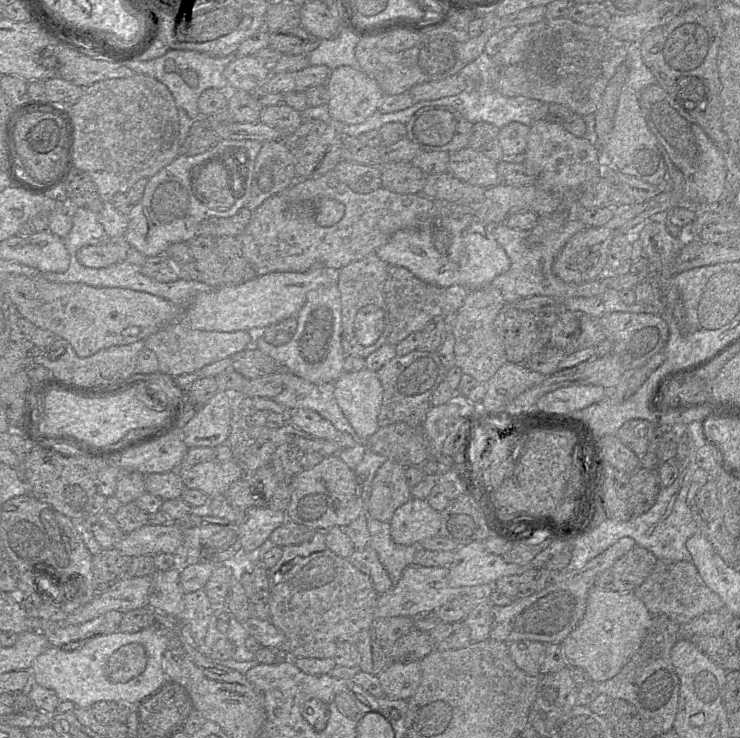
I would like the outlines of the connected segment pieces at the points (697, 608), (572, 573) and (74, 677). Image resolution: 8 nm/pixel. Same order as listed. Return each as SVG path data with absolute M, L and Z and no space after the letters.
M658 561L634 593L652 615L666 615L679 625L724 607L721 598L705 584L694 564L686 561Z
M623 537L604 552L588 561L582 568L562 570L553 583L530 596L512 599L506 606L493 606L493 623L489 639L503 643L519 640L561 644L582 620L590 589L595 577L612 565L636 545L631 537Z
M151 628L135 633L116 631L107 635L96 635L87 639L83 646L73 651L49 646L32 664L32 683L54 691L60 701L73 702L77 708L90 708L93 704L100 701L133 705L166 678L164 653L168 648L168 638Z

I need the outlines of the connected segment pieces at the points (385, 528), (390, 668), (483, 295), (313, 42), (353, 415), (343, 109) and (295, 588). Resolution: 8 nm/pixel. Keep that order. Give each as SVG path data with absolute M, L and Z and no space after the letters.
M367 515L367 527L370 533L369 546L376 551L394 586L401 579L404 569L413 564L419 546L396 543L391 536L389 522Z
M389 662L378 675L384 697L407 701L412 697L421 681L419 662Z
M488 284L469 290L464 303L456 312L456 323L452 331L455 339L455 366L460 368L463 374L468 374L473 377L478 384L487 383L496 371L507 361L503 345L494 330L494 321L504 305L505 300L502 297L500 290L492 284Z
M300 25L270 31L269 46L282 54L308 54L319 45L320 40Z
M366 367L357 372L343 372L334 381L334 397L356 434L368 439L378 428L378 414L382 404L382 386L378 375Z
M350 66L332 69L326 83L330 116L346 124L360 124L379 109L384 92L362 70Z
M317 531L310 539L300 544L282 547L283 554L281 558L274 567L268 570L270 581L270 596L268 599L270 607L270 621L284 635L286 639L286 651L290 658L333 658L340 642L356 644L363 633L372 628L375 620L375 605L379 594L374 589L370 577L355 568L348 559L342 558L331 551L326 545L325 532L326 531Z

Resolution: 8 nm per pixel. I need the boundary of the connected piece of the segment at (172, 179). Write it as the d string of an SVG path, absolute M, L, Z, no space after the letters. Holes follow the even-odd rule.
M222 139L217 146L203 154L193 156L178 155L173 162L149 179L142 199L132 207L127 215L128 227L123 238L129 243L130 247L137 249L146 258L165 255L170 245L180 242L188 243L197 237L198 227L205 219L232 217L239 210L246 207L250 199L255 160L261 146L262 143L256 140L236 141ZM241 154L245 155L245 164L247 158L248 173L245 194L232 208L226 209L226 206L233 201L231 199L231 172L233 173L235 170L238 173L238 161Z

